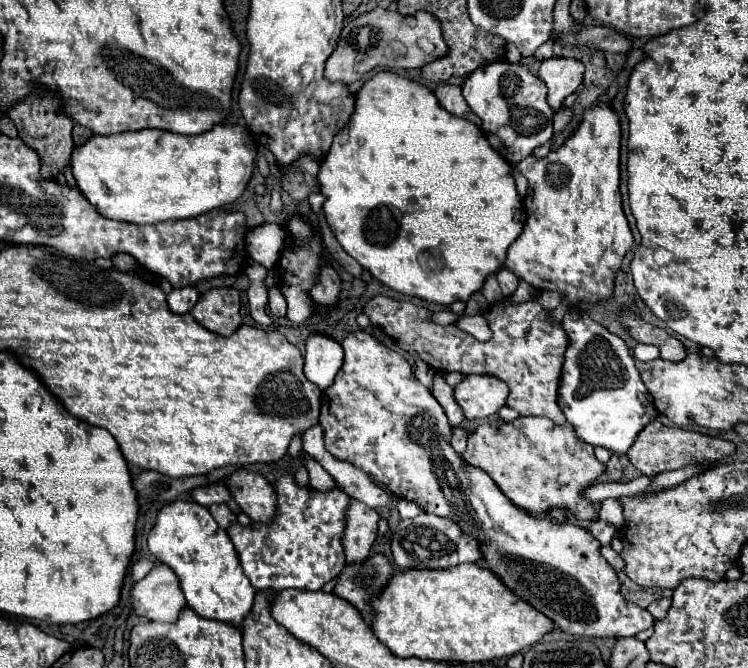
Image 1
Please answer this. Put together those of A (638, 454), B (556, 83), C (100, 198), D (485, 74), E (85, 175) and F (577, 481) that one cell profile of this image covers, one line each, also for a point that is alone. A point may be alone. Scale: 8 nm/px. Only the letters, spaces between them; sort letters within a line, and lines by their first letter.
A
B
C E
D
F

